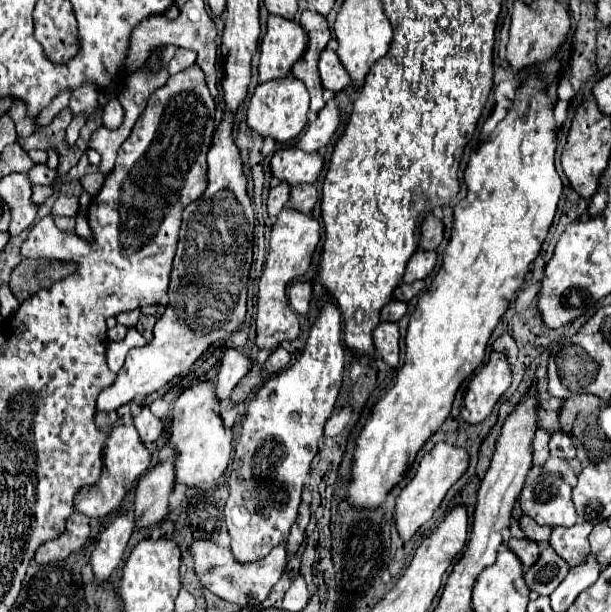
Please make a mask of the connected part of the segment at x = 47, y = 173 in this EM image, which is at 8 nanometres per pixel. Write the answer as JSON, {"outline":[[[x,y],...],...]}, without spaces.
{"outline":[[[36,165],[34,169],[30,169],[30,181],[32,183],[54,185],[56,177],[58,177],[58,169],[50,169],[50,167],[42,167],[42,165]]]}

